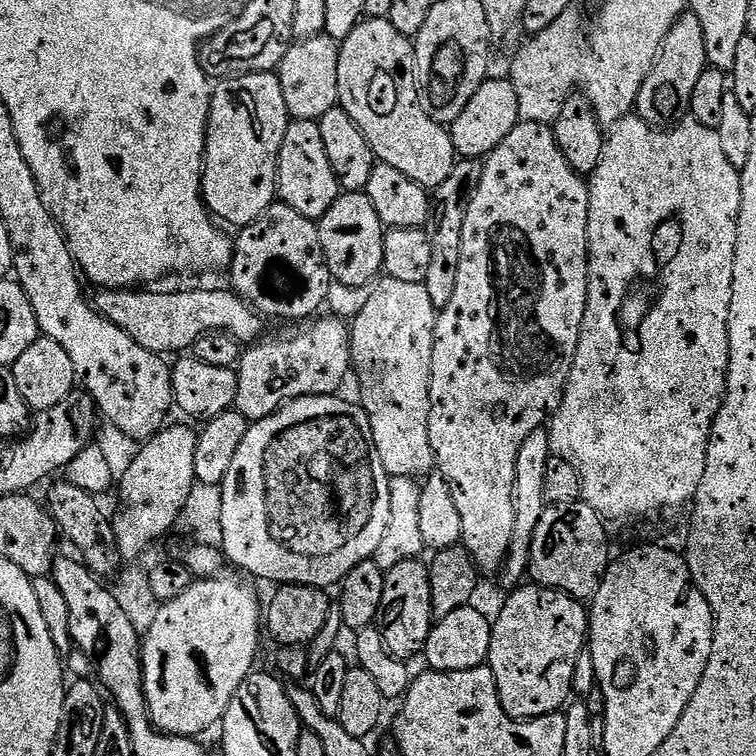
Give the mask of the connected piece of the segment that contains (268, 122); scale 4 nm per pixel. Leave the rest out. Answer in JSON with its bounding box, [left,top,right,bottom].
[202,71,289,230]

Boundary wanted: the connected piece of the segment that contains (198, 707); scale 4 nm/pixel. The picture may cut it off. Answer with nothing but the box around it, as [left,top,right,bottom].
[142,579,262,738]

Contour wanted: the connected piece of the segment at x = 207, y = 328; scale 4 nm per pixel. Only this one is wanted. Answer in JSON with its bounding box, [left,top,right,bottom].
[94,288,265,354]

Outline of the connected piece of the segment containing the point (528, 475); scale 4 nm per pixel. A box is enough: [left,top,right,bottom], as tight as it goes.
[498,427,553,590]

